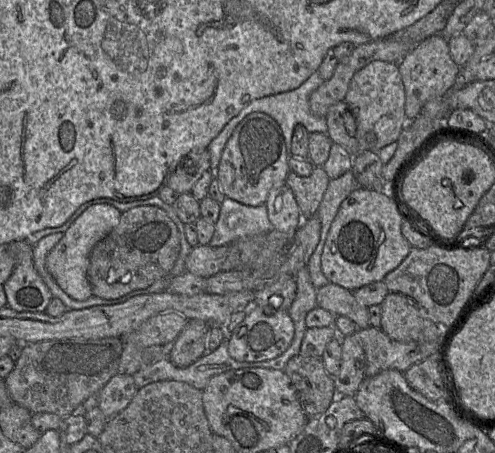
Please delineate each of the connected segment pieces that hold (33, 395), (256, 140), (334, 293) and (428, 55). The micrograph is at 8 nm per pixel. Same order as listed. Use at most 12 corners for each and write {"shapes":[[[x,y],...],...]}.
{"shapes":[[[123,339],[23,344],[4,379],[64,418],[118,372]],[[254,112],[228,139],[216,179],[241,204],[285,184],[277,122]],[[328,283],[316,289],[319,307],[370,327],[368,307],[353,291]],[[436,34],[398,62],[405,115],[453,88],[460,67]]]}

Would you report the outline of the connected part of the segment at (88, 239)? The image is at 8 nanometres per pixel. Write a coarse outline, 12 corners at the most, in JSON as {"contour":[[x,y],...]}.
{"contour":[[109,204],[82,212],[46,257],[46,268],[74,300],[92,295],[93,247],[119,223]]}

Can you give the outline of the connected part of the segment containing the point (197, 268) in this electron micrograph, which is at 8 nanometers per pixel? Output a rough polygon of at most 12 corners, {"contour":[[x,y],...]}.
{"contour":[[197,245],[186,271],[203,278],[221,272],[229,247]]}

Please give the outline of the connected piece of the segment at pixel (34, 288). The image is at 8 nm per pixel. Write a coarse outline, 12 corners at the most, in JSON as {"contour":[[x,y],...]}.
{"contour":[[23,240],[1,249],[15,260],[3,284],[7,306],[45,312],[53,296]]}

